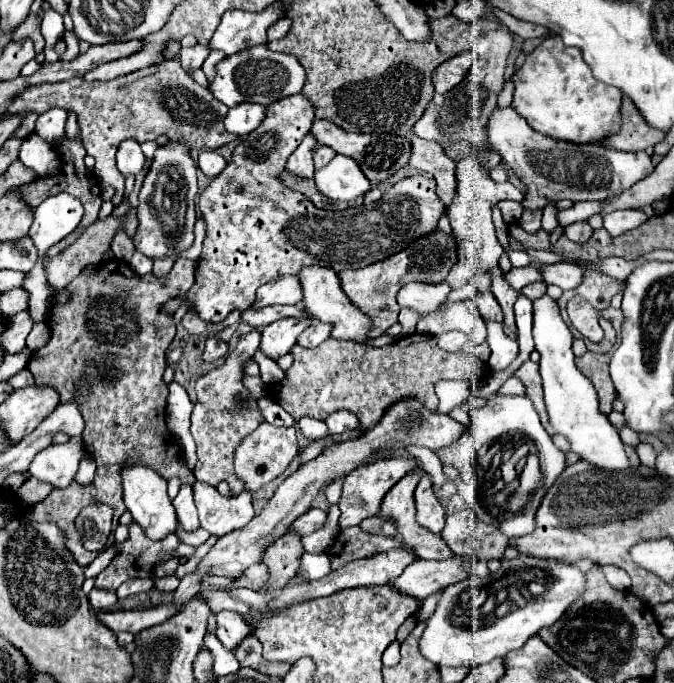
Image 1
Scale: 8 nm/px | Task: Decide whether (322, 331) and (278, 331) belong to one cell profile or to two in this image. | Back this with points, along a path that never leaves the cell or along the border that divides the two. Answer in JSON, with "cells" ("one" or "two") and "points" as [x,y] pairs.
{"cells":"two","points":[[296,345],[297,336],[299,336],[299,334],[301,334],[301,332],[303,332],[305,328],[308,328],[315,320]]}

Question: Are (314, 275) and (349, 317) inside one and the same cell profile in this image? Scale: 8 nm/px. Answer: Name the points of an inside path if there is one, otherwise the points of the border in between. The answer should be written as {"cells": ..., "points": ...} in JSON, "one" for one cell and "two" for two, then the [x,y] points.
{"cells":"one","points":[[313,295]]}

